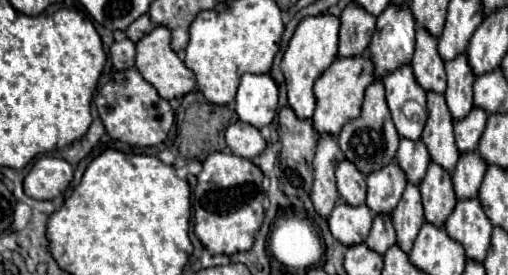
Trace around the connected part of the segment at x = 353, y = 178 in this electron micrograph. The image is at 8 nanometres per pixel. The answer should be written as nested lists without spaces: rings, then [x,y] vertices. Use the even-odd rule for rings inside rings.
[[[342,160],[336,170],[338,192],[350,206],[360,206],[366,202],[366,178],[348,160]]]

